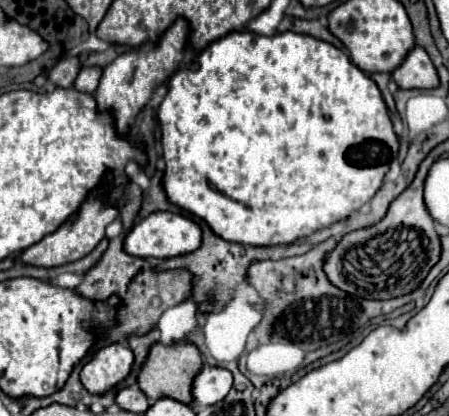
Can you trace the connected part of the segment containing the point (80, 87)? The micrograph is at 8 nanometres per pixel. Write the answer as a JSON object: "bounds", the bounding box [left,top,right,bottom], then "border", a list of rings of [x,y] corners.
{"bounds":[73,67,101,93],"border":[[[87,67],[87,69],[81,69],[73,87],[77,91],[83,91],[83,93],[93,93],[95,87],[99,85],[99,77],[101,77],[101,69],[99,67]]]}

